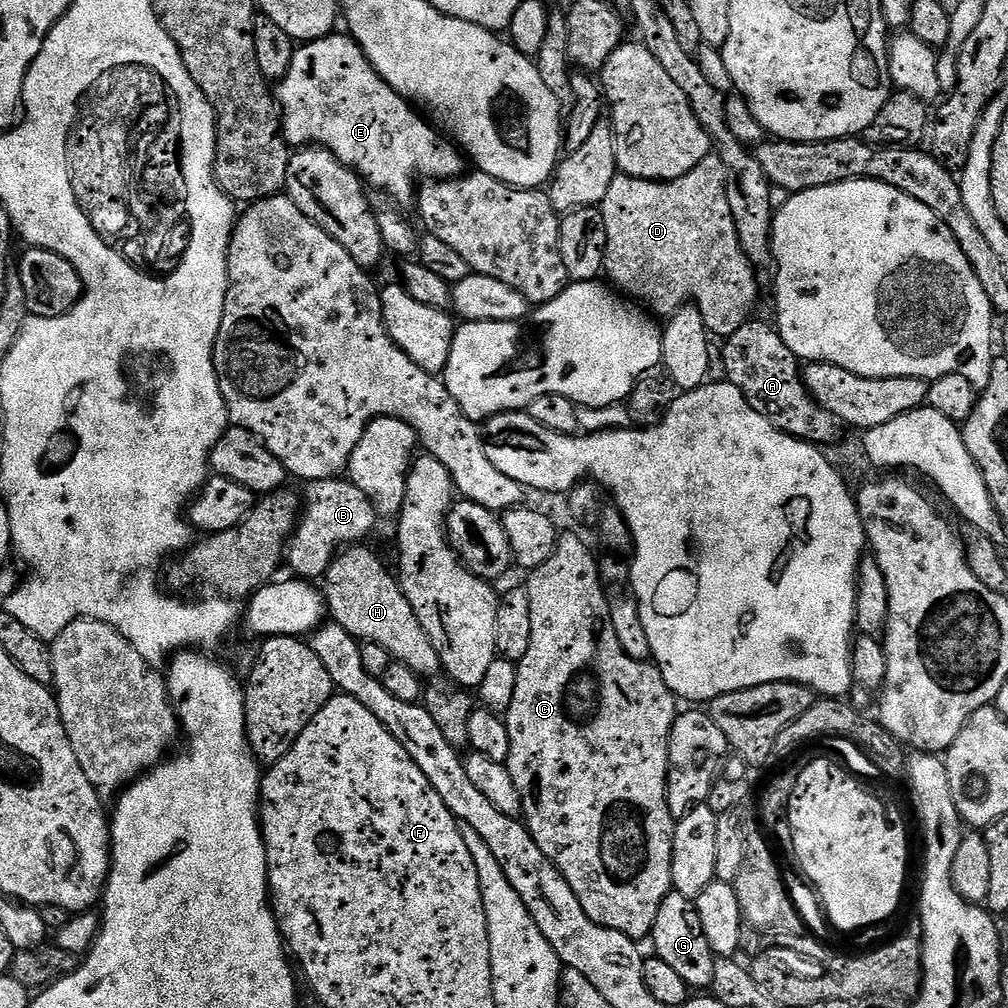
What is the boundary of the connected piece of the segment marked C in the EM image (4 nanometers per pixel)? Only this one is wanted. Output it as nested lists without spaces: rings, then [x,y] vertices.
[[[568,532],[556,541],[554,554],[542,566],[531,569],[532,576],[526,581],[530,598],[530,650],[526,650],[526,658],[516,664],[518,686],[514,686],[514,702],[510,702],[510,710],[506,713],[506,723],[510,734],[510,754],[507,770],[510,778],[514,778],[514,786],[520,795],[522,819],[530,830],[534,842],[538,842],[538,850],[554,862],[554,866],[570,882],[570,890],[582,902],[582,910],[598,926],[618,930],[631,940],[643,941],[651,937],[654,918],[658,918],[658,906],[672,891],[672,851],[674,850],[674,830],[676,819],[670,814],[668,805],[668,739],[678,715],[678,698],[666,686],[660,669],[655,663],[635,660],[622,650],[622,642],[618,642],[618,634],[614,634],[614,626],[610,626],[609,593],[600,578],[600,566],[597,557],[575,536]]]

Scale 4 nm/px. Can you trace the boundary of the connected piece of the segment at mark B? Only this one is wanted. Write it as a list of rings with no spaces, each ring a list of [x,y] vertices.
[[[348,478],[309,480],[303,485],[302,515],[288,538],[286,564],[292,567],[291,575],[305,582],[316,582],[324,575],[328,565],[341,551],[342,546],[356,546],[372,532],[378,515],[371,500]]]

